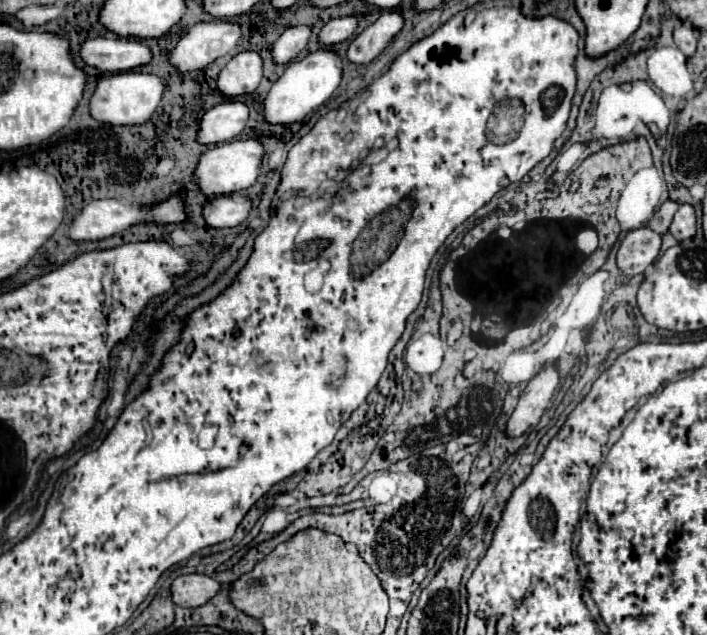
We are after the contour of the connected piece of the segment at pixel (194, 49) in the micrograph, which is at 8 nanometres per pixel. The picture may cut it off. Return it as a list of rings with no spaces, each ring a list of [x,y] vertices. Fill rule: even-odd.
[[[200,22],[192,26],[186,36],[170,52],[172,64],[186,70],[202,70],[202,66],[212,64],[216,58],[232,52],[242,36],[240,24],[236,22]]]

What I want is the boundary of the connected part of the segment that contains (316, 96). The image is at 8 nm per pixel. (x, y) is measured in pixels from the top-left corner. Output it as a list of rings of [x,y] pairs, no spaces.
[[[320,48],[310,52],[306,58],[292,62],[286,72],[274,82],[270,88],[266,100],[264,100],[264,116],[270,124],[292,124],[300,122],[308,112],[322,106],[334,90],[340,86],[342,80],[342,68],[340,68],[340,56],[332,50]]]

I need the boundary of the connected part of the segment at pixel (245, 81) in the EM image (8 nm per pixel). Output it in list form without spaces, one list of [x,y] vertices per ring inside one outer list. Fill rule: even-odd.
[[[258,52],[236,54],[220,72],[218,88],[226,96],[250,94],[262,80],[262,58]]]

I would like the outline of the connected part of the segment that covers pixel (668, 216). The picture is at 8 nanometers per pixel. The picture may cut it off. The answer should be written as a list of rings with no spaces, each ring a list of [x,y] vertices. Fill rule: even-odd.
[[[666,200],[666,202],[658,208],[658,212],[652,216],[652,220],[648,222],[648,226],[650,226],[654,232],[658,232],[658,234],[666,234],[668,228],[670,228],[670,224],[672,224],[672,218],[674,218],[678,206],[680,206],[680,204],[674,202],[674,200]]]

